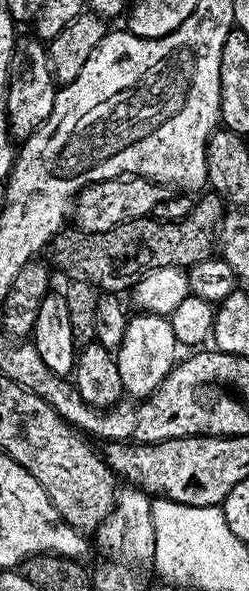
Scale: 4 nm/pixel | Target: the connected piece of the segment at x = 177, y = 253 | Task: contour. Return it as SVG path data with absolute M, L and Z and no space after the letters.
M215 191L204 195L193 204L190 215L180 221L165 221L149 215L118 223L110 231L81 233L72 227L65 228L49 241L47 256L52 256L51 264L57 270L60 268L65 278L89 281L108 295L123 294L123 289L133 288L137 278L158 267L191 267L213 256L218 230L226 216L226 202Z

